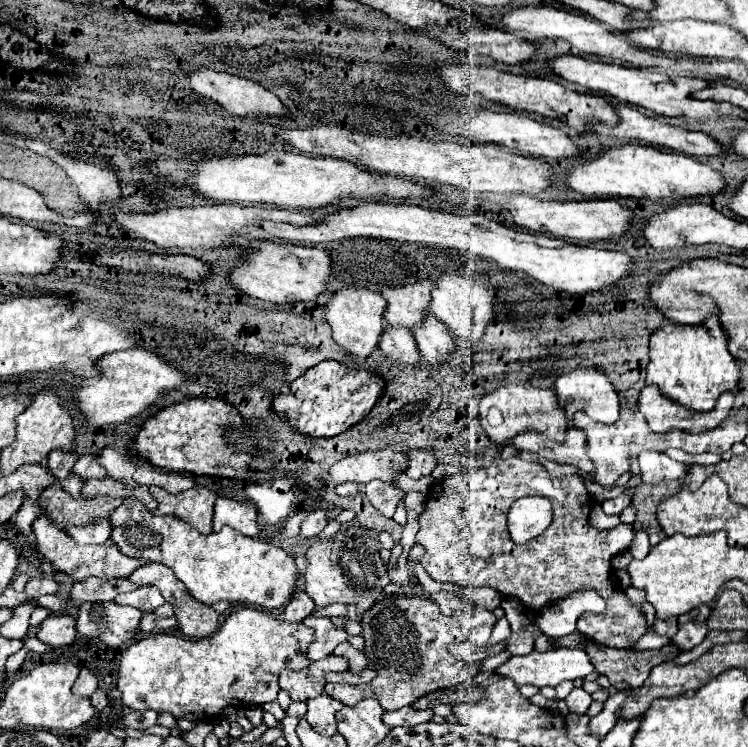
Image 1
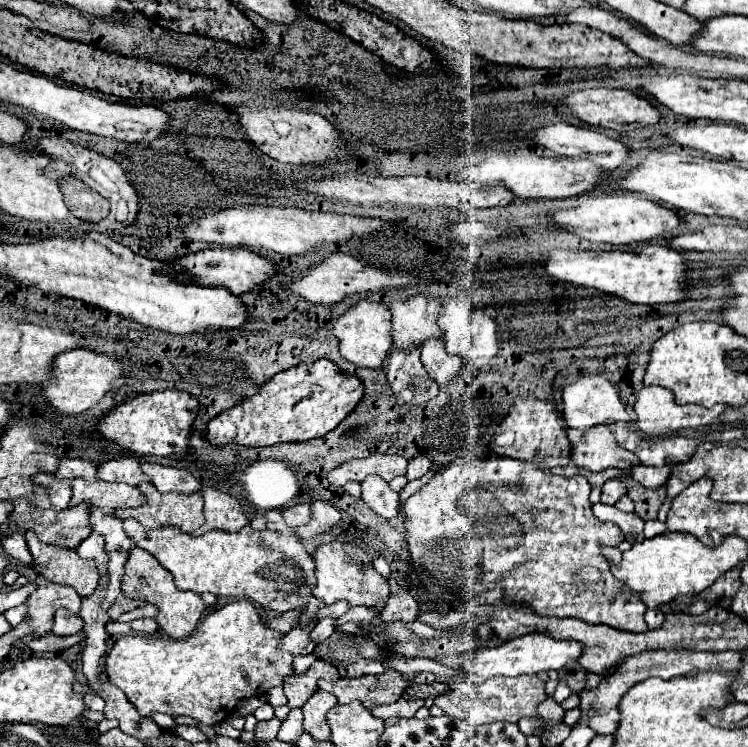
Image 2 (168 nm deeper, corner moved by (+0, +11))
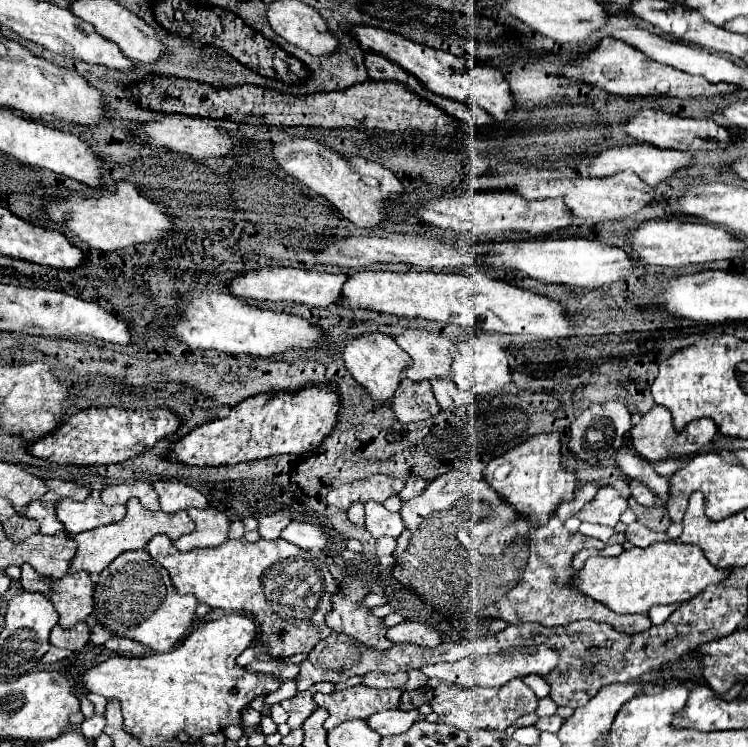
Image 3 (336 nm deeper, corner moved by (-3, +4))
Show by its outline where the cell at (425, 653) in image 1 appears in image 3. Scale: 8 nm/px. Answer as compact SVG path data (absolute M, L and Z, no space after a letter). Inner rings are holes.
M353 686L349 690L333 692L333 694L315 694L317 706L323 706L329 710L329 718L325 720L325 730L335 728L337 724L353 718L367 720L371 714L397 708L401 700L401 690L391 688L391 690L377 690L369 686Z

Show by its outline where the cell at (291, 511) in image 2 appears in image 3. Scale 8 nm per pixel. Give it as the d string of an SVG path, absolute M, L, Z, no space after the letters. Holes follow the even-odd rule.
M271 514L271 516L261 516L259 518L259 534L261 538L273 540L281 536L281 530L291 522L291 518L283 514Z

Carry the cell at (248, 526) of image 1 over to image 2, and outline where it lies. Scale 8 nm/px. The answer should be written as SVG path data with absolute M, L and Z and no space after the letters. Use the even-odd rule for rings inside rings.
M206 487L202 489L202 499L204 499L204 519L206 521L200 529L196 529L194 537L208 533L212 529L220 529L228 533L240 531L248 523L248 517L244 515L242 505L234 497Z

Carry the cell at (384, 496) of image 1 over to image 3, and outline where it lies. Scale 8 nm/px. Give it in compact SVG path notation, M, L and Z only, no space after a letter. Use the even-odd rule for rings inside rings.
M369 500L365 502L365 528L371 532L373 538L379 538L385 534L397 538L405 526L399 512L389 512L383 504Z

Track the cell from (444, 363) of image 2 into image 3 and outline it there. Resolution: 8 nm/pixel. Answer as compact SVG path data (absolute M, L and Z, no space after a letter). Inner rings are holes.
M433 378L431 386L433 386L433 394L443 410L453 410L453 408L473 400L473 394L469 390L467 392L459 390L451 378Z

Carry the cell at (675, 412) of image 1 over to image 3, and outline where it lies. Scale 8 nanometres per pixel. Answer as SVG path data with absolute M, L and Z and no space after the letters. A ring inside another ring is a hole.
M655 404L647 414L641 416L639 424L635 424L631 428L631 446L637 450L639 456L643 456L647 460L663 460L669 456L687 456L687 454L695 454L695 452L703 450L705 444L711 442L715 432L717 432L717 424L711 418L693 420L681 432L675 432L671 412L659 404Z

